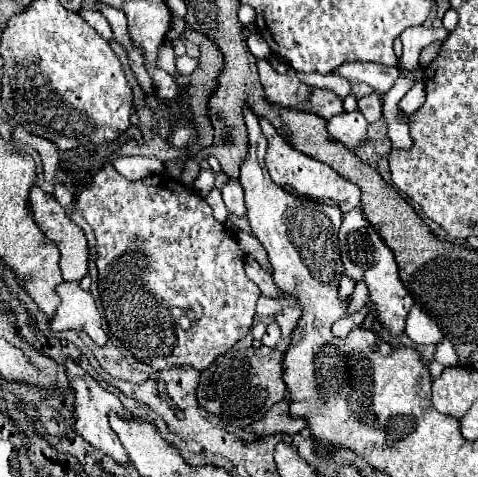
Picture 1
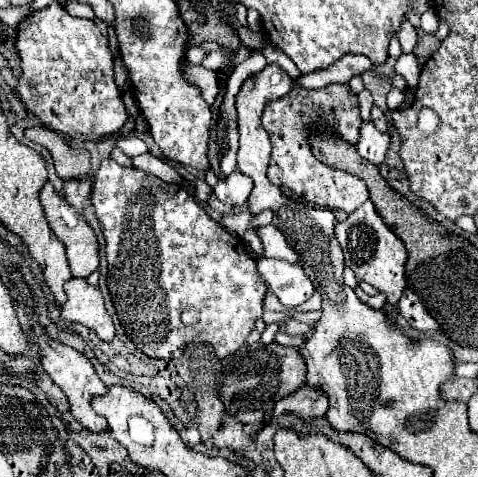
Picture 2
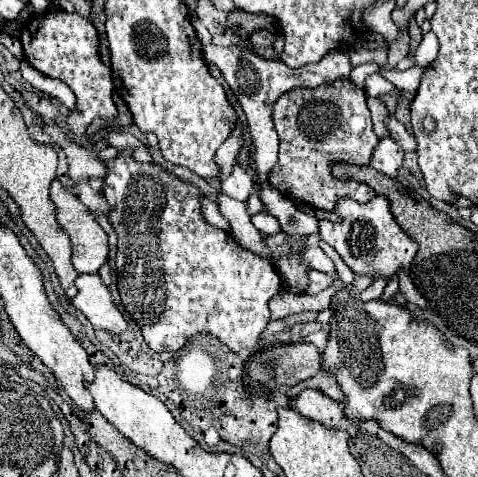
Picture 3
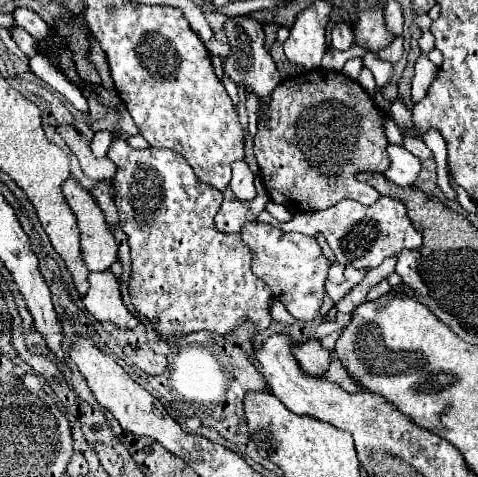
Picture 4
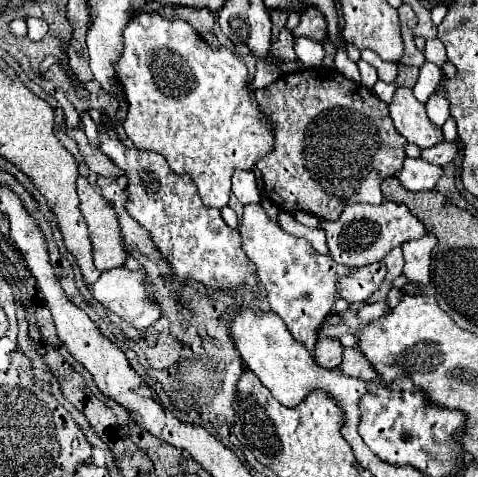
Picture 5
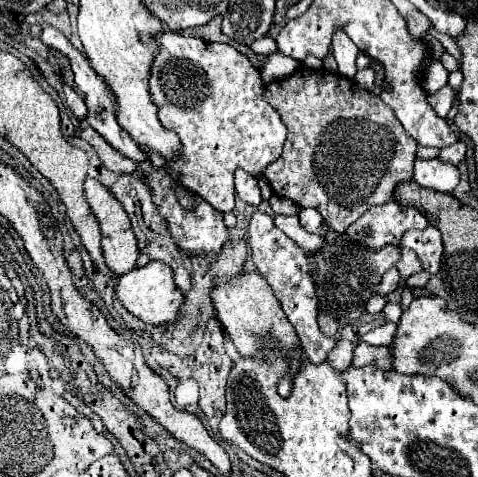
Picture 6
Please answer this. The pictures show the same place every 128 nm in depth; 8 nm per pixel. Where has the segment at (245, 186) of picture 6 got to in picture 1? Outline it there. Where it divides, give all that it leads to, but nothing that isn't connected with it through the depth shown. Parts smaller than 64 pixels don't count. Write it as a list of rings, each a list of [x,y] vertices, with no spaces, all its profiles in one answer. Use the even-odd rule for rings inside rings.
[[[228,180],[222,188],[222,198],[224,198],[224,204],[226,208],[236,214],[236,216],[244,216],[246,214],[246,208],[244,208],[244,188],[238,180]]]

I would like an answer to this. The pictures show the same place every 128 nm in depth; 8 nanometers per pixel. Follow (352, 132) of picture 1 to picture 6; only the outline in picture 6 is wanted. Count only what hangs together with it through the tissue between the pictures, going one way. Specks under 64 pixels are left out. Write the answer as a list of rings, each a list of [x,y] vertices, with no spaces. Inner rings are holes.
[[[438,158],[416,160],[414,182],[418,182],[424,188],[452,192],[460,182],[460,170],[452,162],[444,162]]]

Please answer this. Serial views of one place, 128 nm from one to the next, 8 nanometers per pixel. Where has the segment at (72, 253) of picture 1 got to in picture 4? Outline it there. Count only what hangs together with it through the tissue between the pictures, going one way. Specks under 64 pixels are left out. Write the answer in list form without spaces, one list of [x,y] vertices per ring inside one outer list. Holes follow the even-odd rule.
[[[68,178],[64,182],[64,198],[76,214],[82,234],[82,256],[90,272],[104,272],[118,260],[118,246],[106,224],[104,212],[92,198],[92,194],[80,186],[78,180]]]

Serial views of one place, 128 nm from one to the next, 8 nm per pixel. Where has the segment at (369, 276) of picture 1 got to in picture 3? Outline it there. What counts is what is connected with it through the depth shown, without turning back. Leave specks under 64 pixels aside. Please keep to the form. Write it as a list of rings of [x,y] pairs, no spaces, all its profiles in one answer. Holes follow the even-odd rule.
[[[344,196],[336,202],[334,212],[342,220],[340,222],[320,220],[316,236],[326,244],[330,244],[354,274],[378,274],[378,276],[390,278],[400,270],[400,266],[406,270],[410,268],[410,262],[416,256],[418,244],[398,226],[386,196],[374,196],[366,204],[360,204]]]

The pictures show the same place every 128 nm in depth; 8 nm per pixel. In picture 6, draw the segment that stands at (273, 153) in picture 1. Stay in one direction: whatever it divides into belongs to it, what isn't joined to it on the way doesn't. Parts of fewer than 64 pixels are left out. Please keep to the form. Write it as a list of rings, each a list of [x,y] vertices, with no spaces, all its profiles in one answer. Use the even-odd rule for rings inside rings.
[[[298,66],[290,76],[270,82],[264,90],[264,98],[278,110],[288,128],[284,152],[280,160],[272,162],[264,170],[264,176],[276,196],[290,198],[302,208],[316,208],[336,232],[344,232],[370,206],[388,202],[400,182],[412,180],[418,142],[406,134],[402,124],[392,114],[392,108],[388,108],[378,94],[356,88],[354,80],[348,80],[342,74],[332,74],[324,68],[314,70],[308,66]]]

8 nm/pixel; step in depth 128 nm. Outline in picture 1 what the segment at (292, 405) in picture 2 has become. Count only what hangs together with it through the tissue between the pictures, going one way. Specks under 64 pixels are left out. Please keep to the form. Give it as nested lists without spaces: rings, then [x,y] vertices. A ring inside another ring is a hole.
[[[280,400],[274,408],[266,412],[264,418],[254,422],[248,430],[254,430],[260,436],[266,434],[276,434],[276,432],[288,432],[288,434],[298,434],[300,430],[306,428],[306,418],[292,418],[290,416],[290,402]]]

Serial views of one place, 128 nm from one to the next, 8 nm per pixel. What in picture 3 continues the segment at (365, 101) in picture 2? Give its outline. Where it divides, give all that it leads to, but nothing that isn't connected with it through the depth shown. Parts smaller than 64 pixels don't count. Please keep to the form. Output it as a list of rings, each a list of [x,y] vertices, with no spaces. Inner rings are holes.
[[[368,98],[368,108],[372,114],[372,124],[374,124],[374,132],[376,136],[390,136],[390,130],[386,126],[386,118],[390,116],[386,104],[380,98]]]

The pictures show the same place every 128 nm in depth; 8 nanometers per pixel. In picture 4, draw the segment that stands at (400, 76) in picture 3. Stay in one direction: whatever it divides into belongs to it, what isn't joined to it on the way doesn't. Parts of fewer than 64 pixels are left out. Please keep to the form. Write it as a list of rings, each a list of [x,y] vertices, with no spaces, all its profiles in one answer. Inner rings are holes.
[[[366,52],[366,54],[362,56],[362,60],[364,60],[364,66],[372,70],[374,78],[376,78],[376,86],[378,86],[378,88],[386,86],[386,82],[390,80],[390,76],[392,76],[392,72],[394,72],[394,64],[390,64],[388,60],[378,58],[374,52]],[[422,54],[416,62],[416,74],[412,80],[412,102],[414,104],[418,104],[428,94],[430,84],[436,80],[436,72],[438,72],[438,66]]]

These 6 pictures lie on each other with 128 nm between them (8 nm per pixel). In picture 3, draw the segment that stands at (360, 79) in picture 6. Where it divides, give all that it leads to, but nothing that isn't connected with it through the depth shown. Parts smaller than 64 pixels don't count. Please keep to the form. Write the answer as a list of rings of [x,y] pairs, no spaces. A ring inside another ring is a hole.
[[[370,74],[366,78],[366,84],[364,84],[364,90],[368,96],[382,96],[382,94],[388,94],[394,90],[392,82],[388,82],[386,78],[382,78],[380,74]]]

